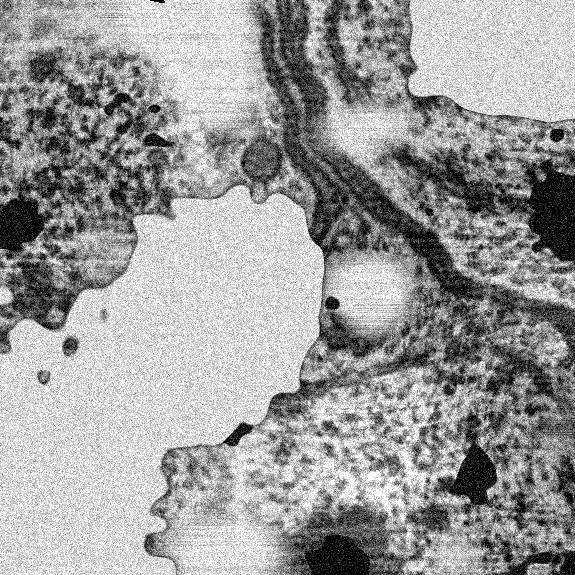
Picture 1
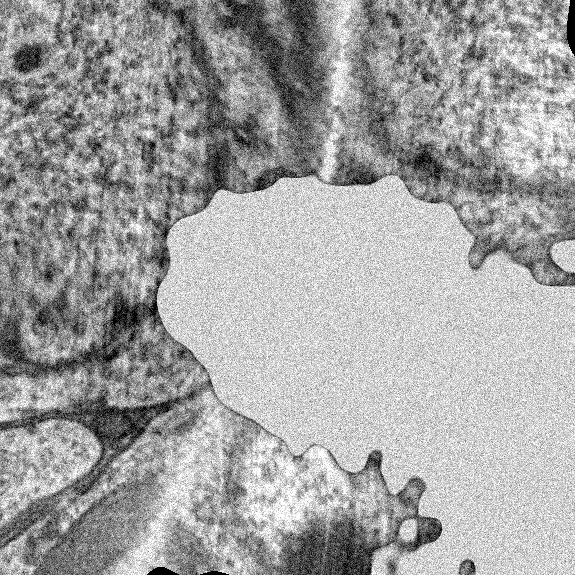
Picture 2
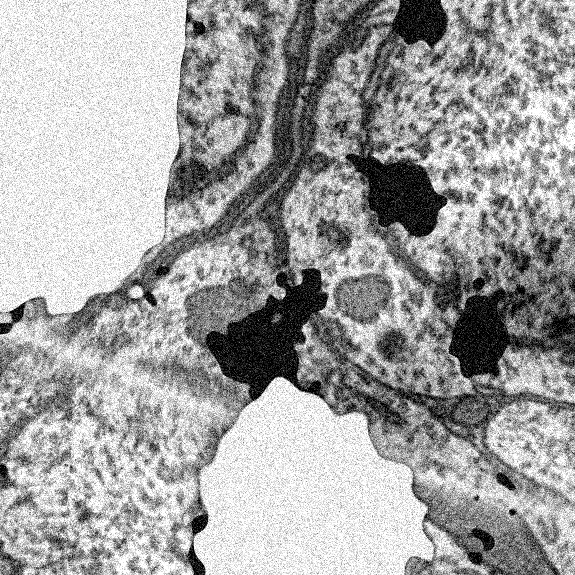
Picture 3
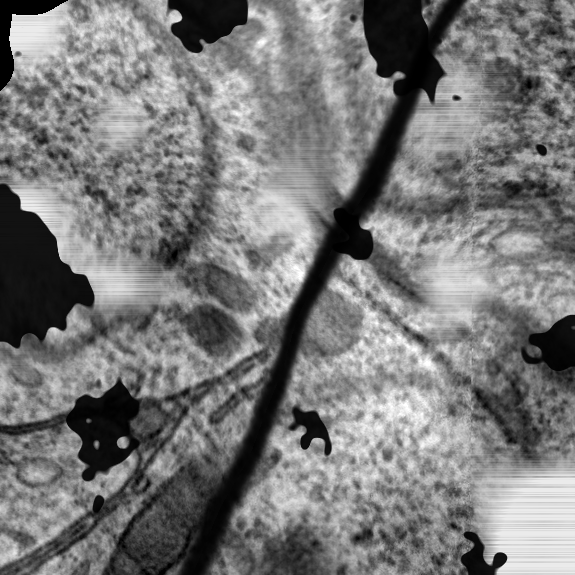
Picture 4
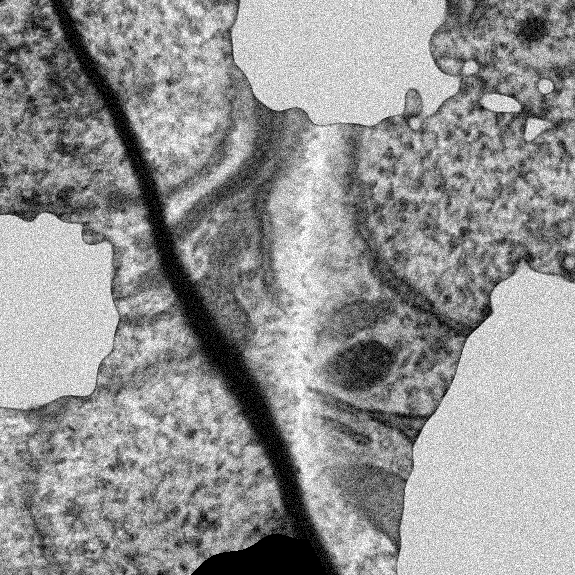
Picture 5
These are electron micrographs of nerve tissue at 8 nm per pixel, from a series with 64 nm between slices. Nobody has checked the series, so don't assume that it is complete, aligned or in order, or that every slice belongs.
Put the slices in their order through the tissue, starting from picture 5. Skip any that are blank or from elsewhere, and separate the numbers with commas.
5, 4, 3, 2, 1

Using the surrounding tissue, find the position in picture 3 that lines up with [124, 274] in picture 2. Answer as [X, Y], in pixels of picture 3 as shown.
[449, 253]

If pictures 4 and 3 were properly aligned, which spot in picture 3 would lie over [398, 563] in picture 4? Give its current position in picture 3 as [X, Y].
[140, 570]

